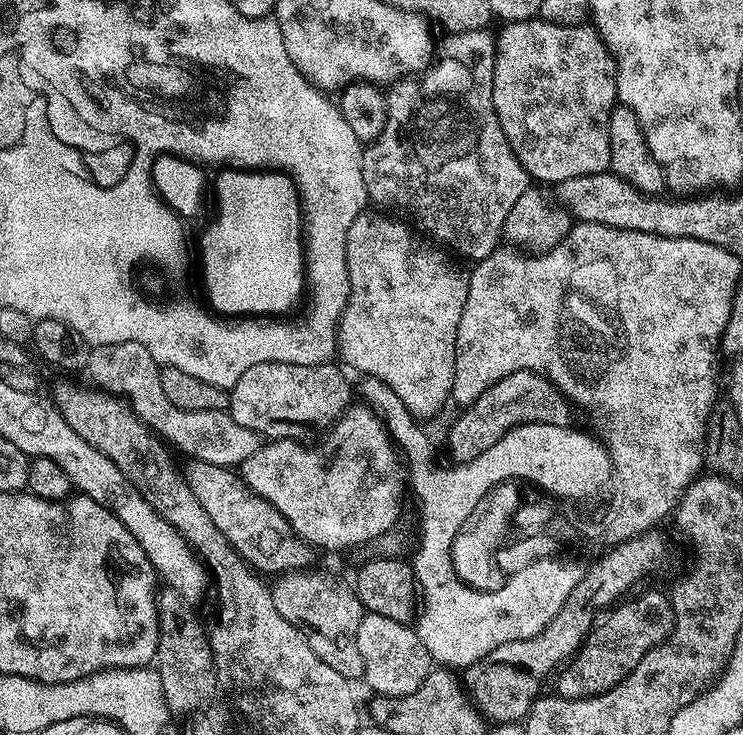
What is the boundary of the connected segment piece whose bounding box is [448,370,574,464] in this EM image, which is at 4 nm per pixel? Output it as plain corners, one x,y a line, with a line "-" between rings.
518,370
494,382
490,390
482,393
473,404
467,405
461,412
464,413
453,422
452,429
448,432
448,452
457,464
465,464
478,458
478,454
486,454
490,446
524,424
569,427
573,423
574,408
543,374

